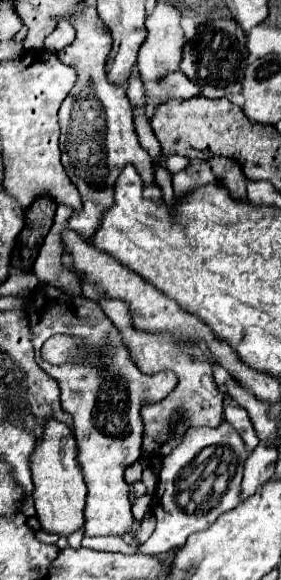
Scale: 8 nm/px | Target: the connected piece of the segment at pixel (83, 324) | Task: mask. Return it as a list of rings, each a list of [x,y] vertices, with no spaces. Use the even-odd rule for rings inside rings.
[[[64,299],[64,305],[54,303],[46,307],[46,301],[30,301],[28,319],[32,341],[36,349],[36,363],[58,381],[62,409],[74,417],[74,437],[78,447],[78,465],[82,467],[84,483],[88,487],[86,497],[86,537],[124,537],[132,531],[134,515],[130,503],[130,487],[124,481],[124,469],[130,467],[142,455],[142,433],[144,423],[140,409],[148,403],[162,401],[176,385],[174,373],[144,375],[132,361],[126,349],[122,349],[120,333],[112,321],[104,315],[100,305],[90,299]],[[68,333],[82,337],[94,349],[98,349],[100,363],[82,365],[66,363],[52,365],[44,363],[40,347],[54,335]]]

